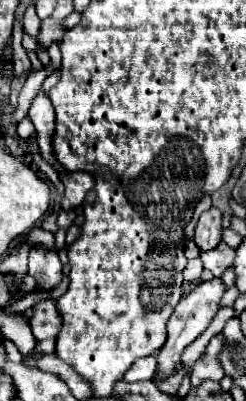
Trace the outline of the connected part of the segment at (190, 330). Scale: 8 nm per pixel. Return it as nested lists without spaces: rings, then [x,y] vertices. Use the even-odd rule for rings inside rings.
[[[211,279],[211,281],[201,283],[193,293],[189,293],[189,297],[183,297],[183,299],[177,303],[177,307],[175,307],[175,311],[173,311],[169,323],[167,323],[167,333],[169,333],[167,343],[165,343],[163,349],[157,353],[157,371],[155,371],[155,379],[153,379],[155,385],[167,381],[167,379],[179,369],[179,365],[181,365],[181,355],[183,355],[185,347],[191,345],[191,343],[207,329],[207,325],[211,323],[211,319],[213,319],[215,313],[219,311],[219,301],[221,301],[221,297],[223,297],[225,291],[227,291],[227,287],[223,285],[221,279]]]

